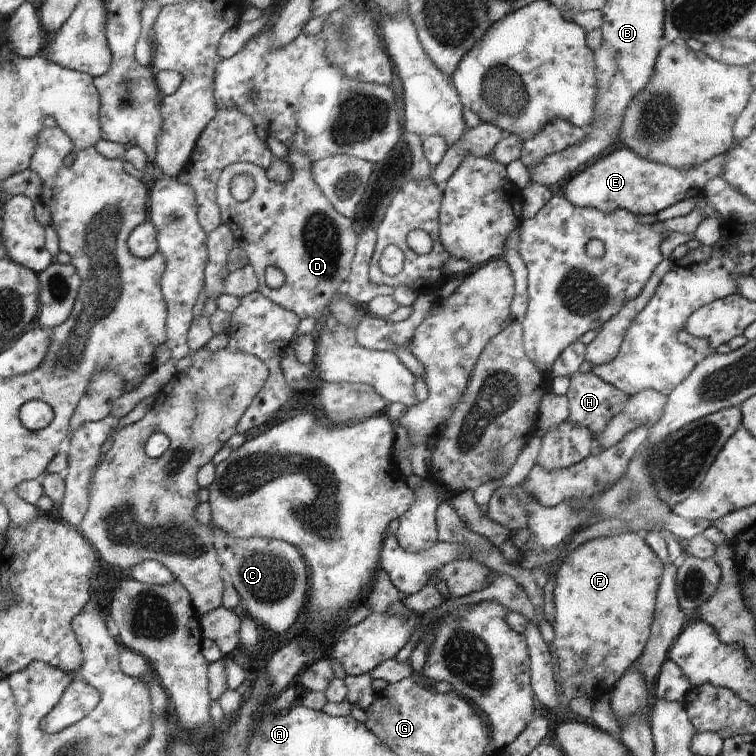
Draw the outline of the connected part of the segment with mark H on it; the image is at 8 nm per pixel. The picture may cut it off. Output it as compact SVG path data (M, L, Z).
M592 372L573 374L565 396L569 400L567 421L587 428L593 438L603 431L613 416L622 412L630 398Z

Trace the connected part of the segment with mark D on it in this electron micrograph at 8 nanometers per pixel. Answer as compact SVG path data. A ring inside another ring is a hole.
M288 150L287 163L291 168L291 177L279 183L268 180L265 170L258 165L242 161L228 165L219 174L216 191L216 202L221 212L221 220L228 223L236 246L247 254L249 265L252 266L259 282L260 291L268 300L274 304L294 312L300 320L314 317L316 320L326 311L328 301L332 295L344 290L348 274L350 274L351 262L353 261L357 247L357 234L352 229L353 220L342 216L333 207L333 204L324 196L317 187L311 173L313 163L304 153ZM238 172L248 172L256 180L252 198L246 202L236 202L230 194L230 180ZM266 266L276 266L285 276L285 283L278 289L270 289L264 281L264 270Z

